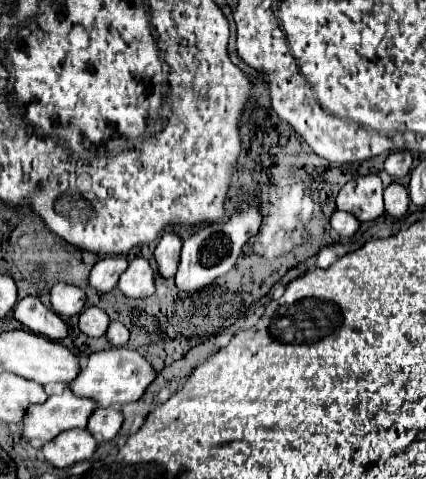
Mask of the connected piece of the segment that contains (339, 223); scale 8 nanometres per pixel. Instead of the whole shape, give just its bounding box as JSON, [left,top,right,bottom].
[331,210,359,236]

